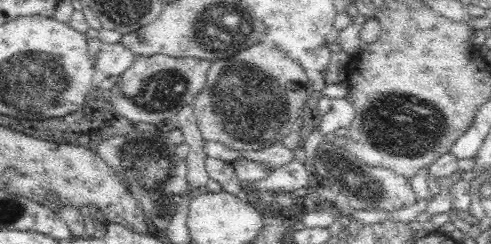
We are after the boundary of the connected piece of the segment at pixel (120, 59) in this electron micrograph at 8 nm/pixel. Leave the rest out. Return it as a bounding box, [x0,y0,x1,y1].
[93,42,136,78]

